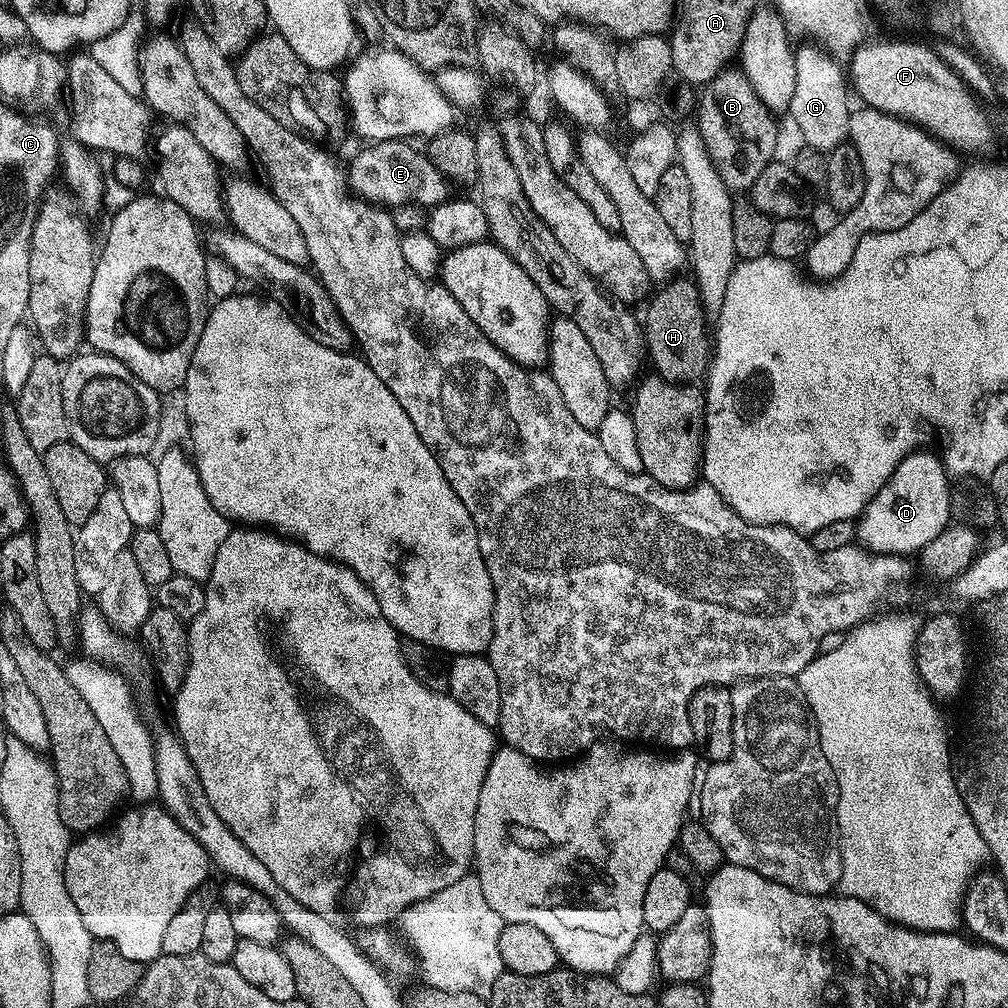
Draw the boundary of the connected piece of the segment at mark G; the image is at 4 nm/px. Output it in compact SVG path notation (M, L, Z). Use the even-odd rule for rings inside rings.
M808 44L795 49L795 86L794 95L791 98L787 115L798 123L803 143L816 151L828 153L845 143L848 137L849 118L851 116L851 107L848 108L846 102L849 93L846 78L842 76L841 64L829 51L826 51L821 45Z

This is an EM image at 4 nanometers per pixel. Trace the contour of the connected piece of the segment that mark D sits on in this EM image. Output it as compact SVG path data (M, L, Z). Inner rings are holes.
M928 450L911 452L894 470L892 477L874 494L858 520L858 540L869 552L907 557L918 554L952 520L950 472L945 461Z

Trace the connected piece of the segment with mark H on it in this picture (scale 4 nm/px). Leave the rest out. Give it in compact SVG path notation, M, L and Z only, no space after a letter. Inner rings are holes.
M673 278L648 304L644 316L642 312L642 331L647 359L652 360L655 373L675 384L695 385L708 374L714 347L710 335L710 316L700 300L699 286L695 279ZM709 324L709 332L708 332ZM700 380L700 381L696 381Z

